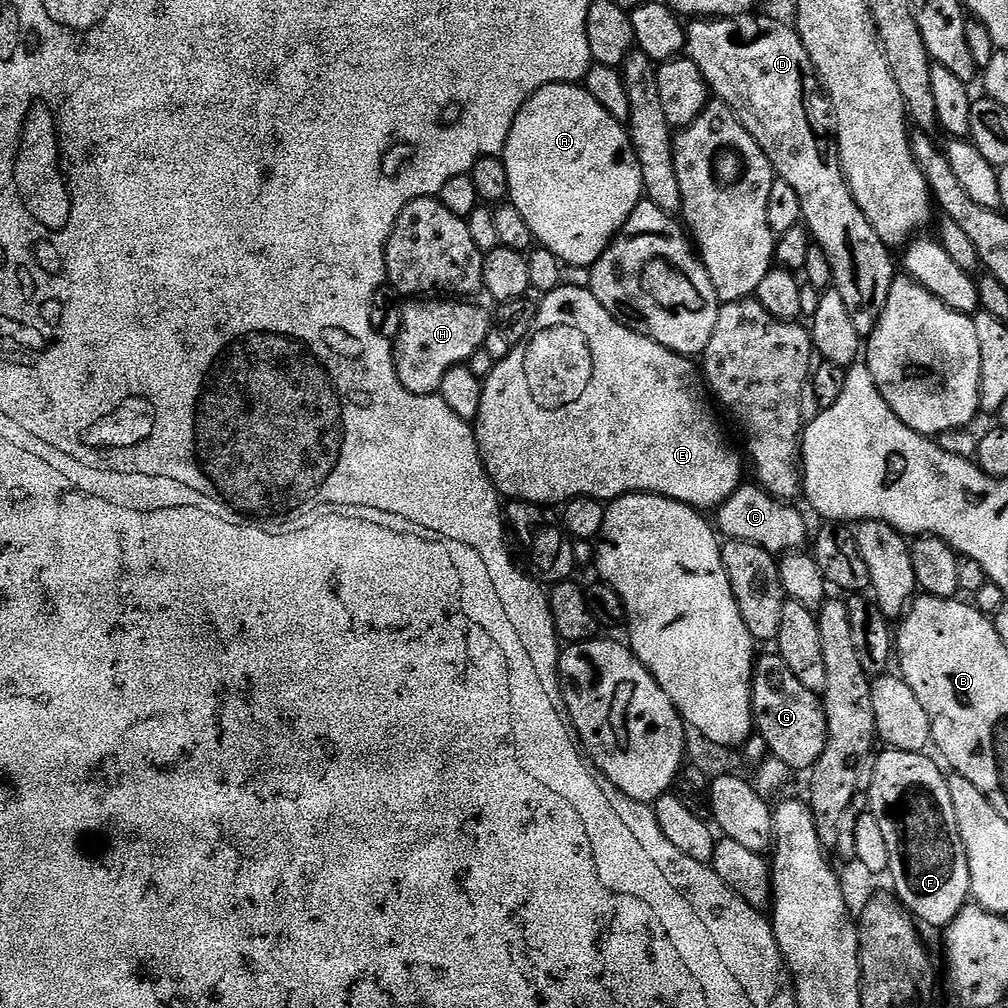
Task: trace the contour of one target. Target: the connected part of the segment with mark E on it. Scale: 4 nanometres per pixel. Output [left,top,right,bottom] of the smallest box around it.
[474,286,746,510]

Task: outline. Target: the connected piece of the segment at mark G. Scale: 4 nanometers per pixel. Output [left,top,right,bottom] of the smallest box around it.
[752,654,828,770]

